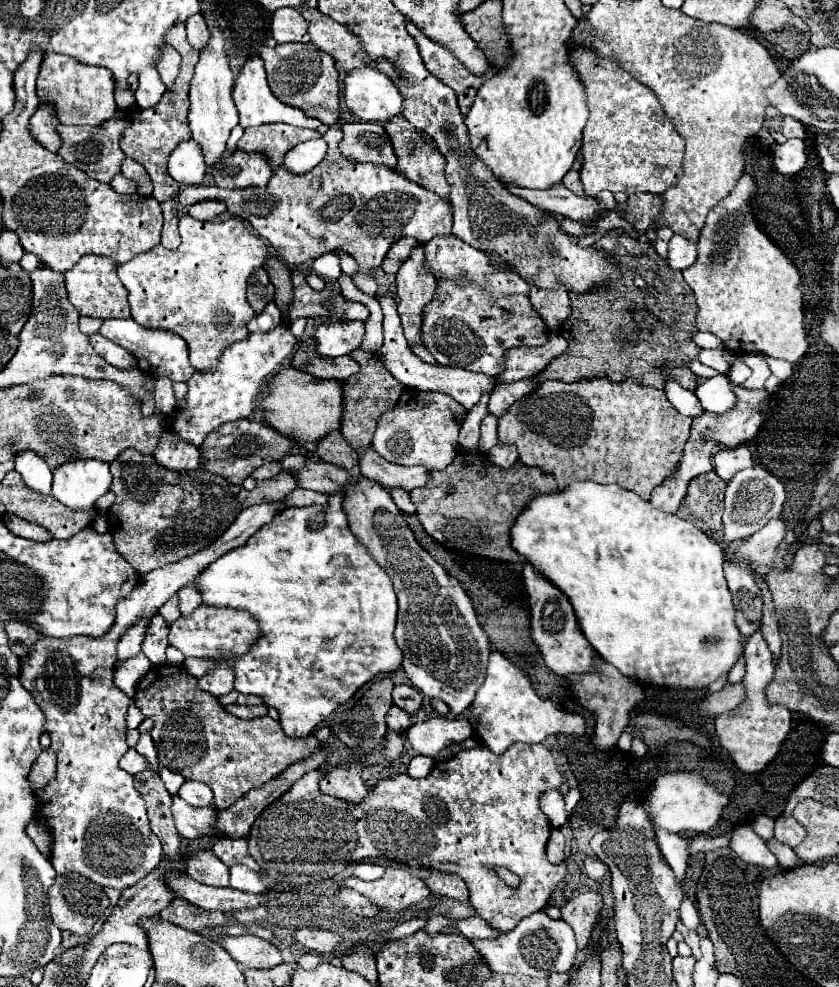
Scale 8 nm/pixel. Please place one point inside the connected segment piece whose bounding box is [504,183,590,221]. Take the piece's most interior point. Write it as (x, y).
(559, 199)

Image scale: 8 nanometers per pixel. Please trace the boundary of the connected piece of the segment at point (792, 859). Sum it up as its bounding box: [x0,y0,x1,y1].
[768,839,798,869]

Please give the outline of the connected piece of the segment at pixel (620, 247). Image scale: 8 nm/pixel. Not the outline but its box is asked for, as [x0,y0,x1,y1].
[538,229,702,391]

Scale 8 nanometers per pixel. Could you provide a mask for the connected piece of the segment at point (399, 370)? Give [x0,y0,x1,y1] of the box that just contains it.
[378,299,496,411]

